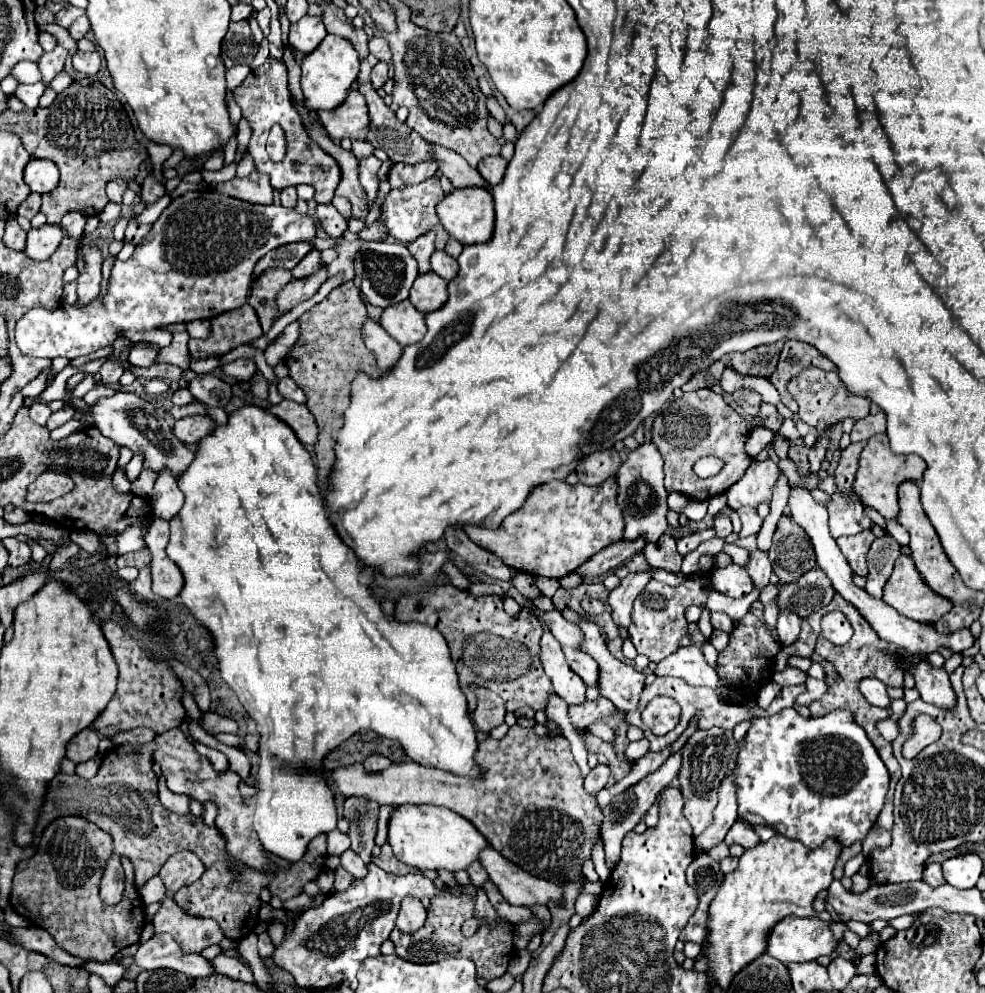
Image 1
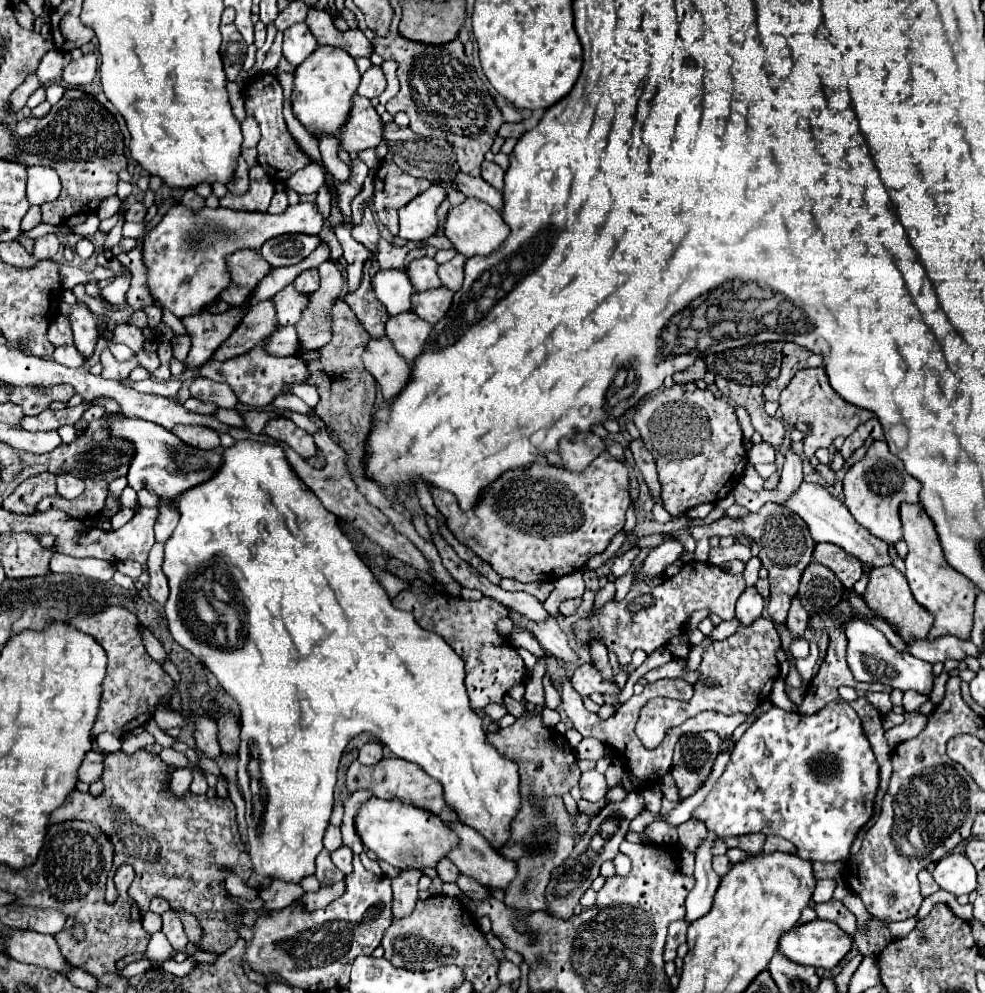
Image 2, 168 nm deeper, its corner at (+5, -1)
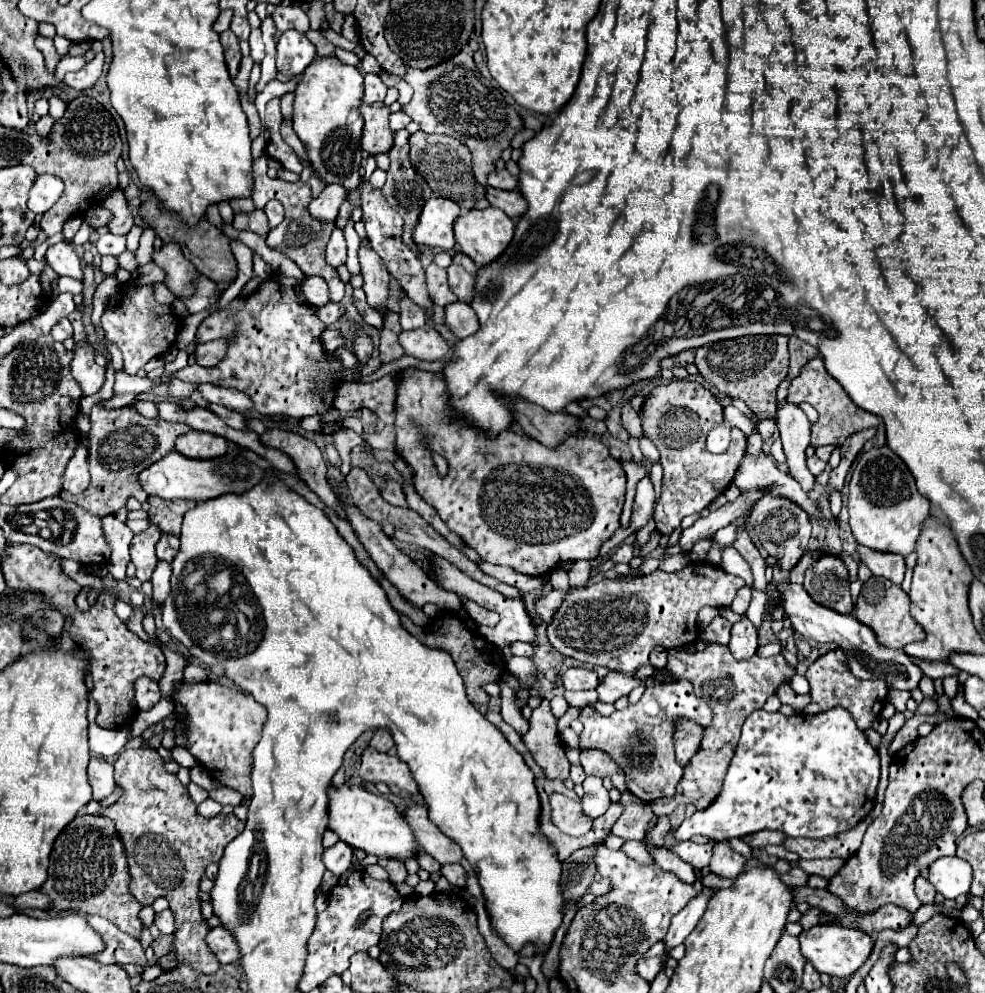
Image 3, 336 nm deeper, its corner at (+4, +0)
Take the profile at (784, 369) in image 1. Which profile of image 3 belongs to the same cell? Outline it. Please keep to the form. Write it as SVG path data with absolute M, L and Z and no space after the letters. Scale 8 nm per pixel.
M789 337L789 353L791 353L791 365L789 365L789 375L787 379L795 379L801 371L801 367L817 355L817 349L805 341L801 341L799 337Z

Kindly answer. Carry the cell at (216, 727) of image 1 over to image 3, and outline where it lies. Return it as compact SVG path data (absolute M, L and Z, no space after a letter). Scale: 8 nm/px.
M139 677L139 681L134 685L135 701L139 711L146 711L149 705L152 708L161 700L161 689L151 681L149 677Z

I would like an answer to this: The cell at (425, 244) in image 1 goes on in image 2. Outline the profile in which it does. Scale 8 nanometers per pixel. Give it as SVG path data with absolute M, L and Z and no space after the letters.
M428 256L414 258L414 260L406 266L408 278L410 278L410 282L412 282L412 286L414 286L416 292L422 292L422 290L438 288L438 286L440 286L436 268L438 268L436 260L434 260L434 258L428 258Z

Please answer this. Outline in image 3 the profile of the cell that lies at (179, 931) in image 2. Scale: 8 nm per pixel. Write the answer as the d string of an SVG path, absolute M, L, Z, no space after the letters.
M161 911L155 915L155 925L159 927L161 933L165 935L173 935L175 933L175 925L173 925L173 913L171 911Z

